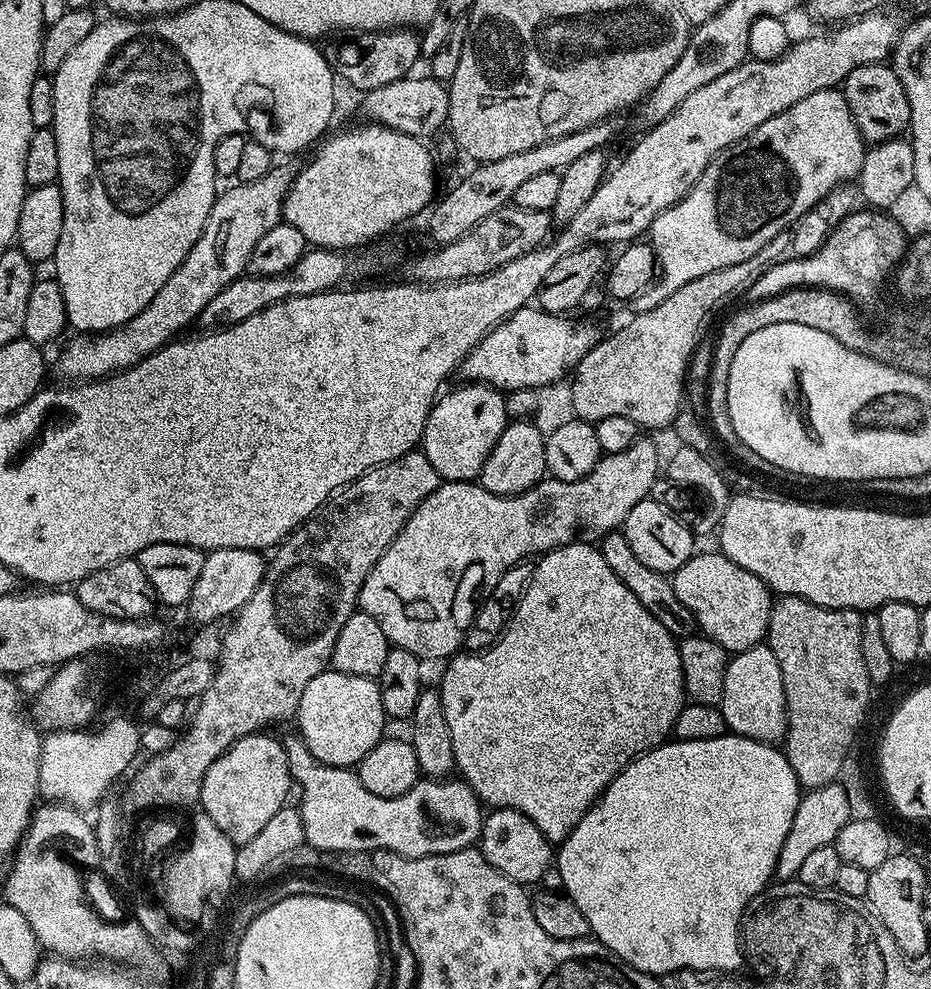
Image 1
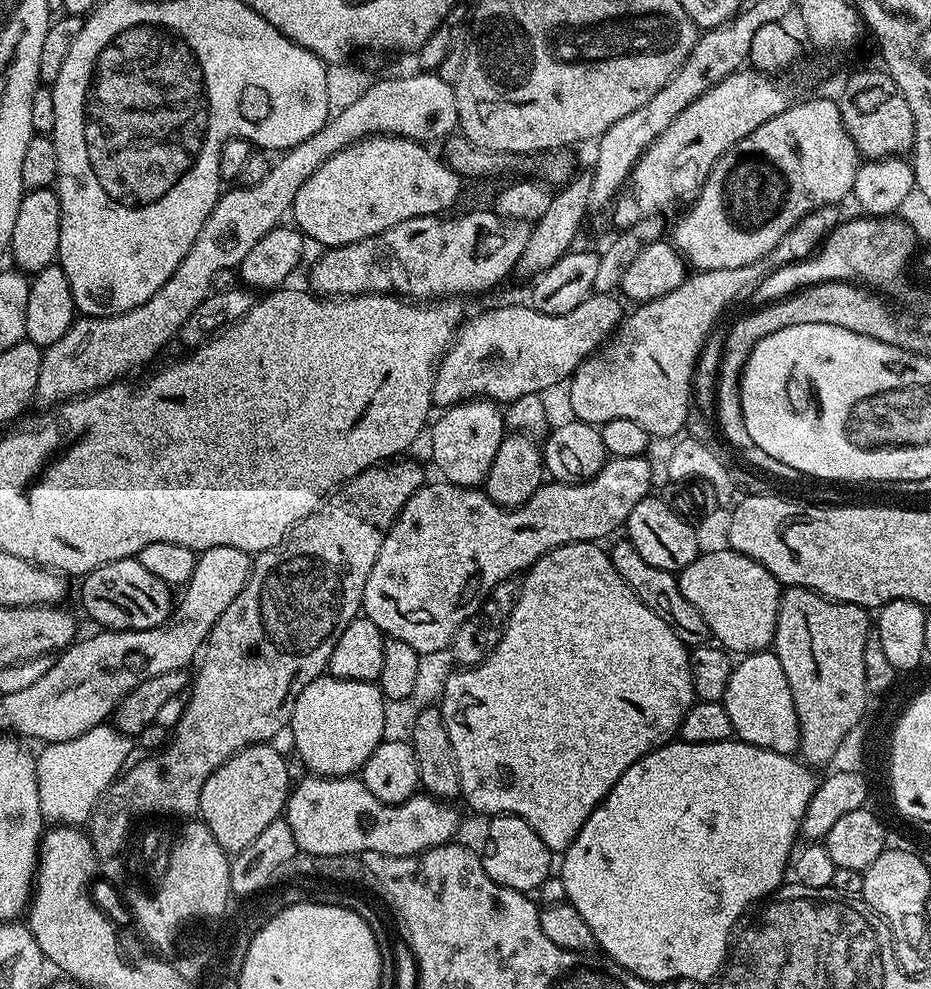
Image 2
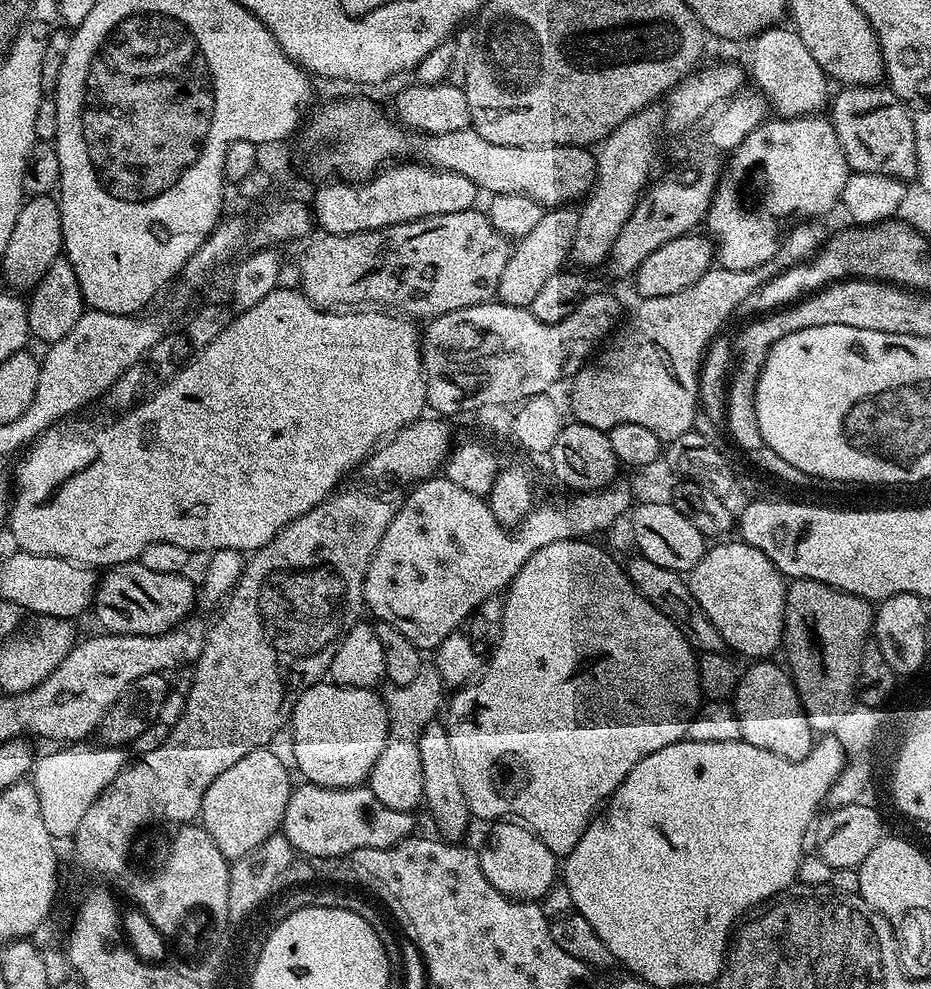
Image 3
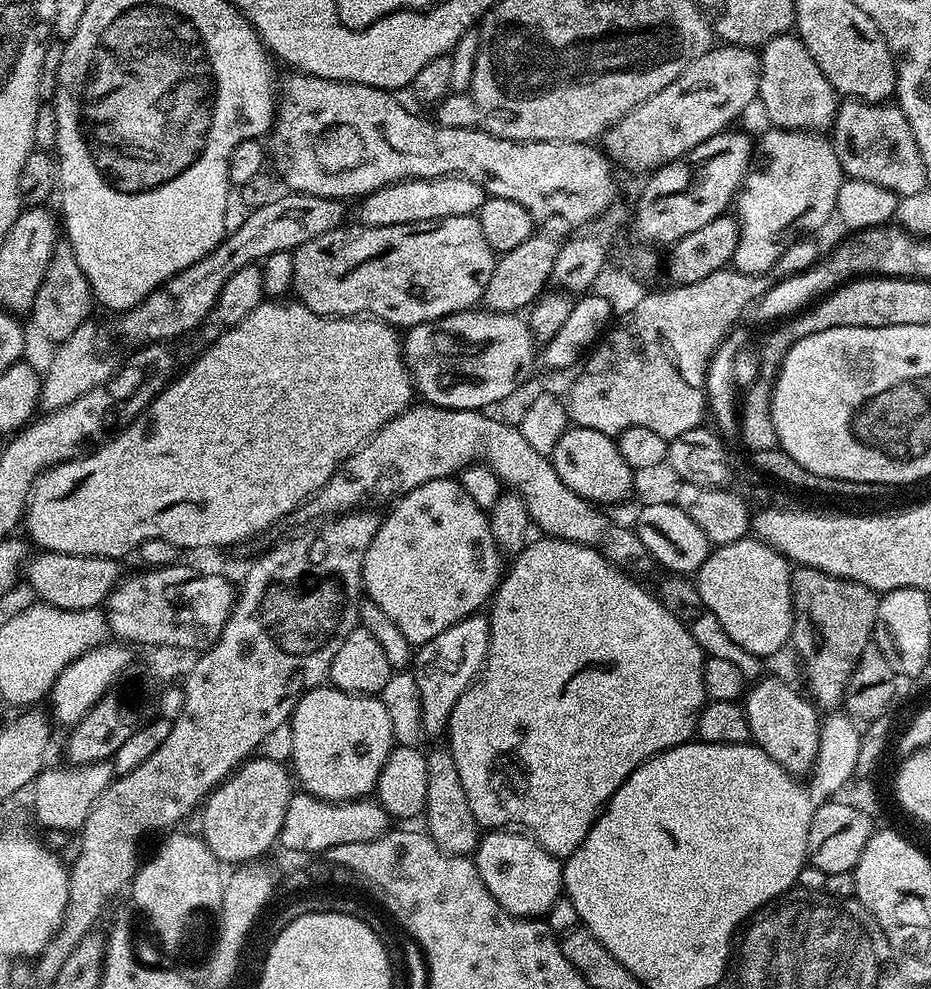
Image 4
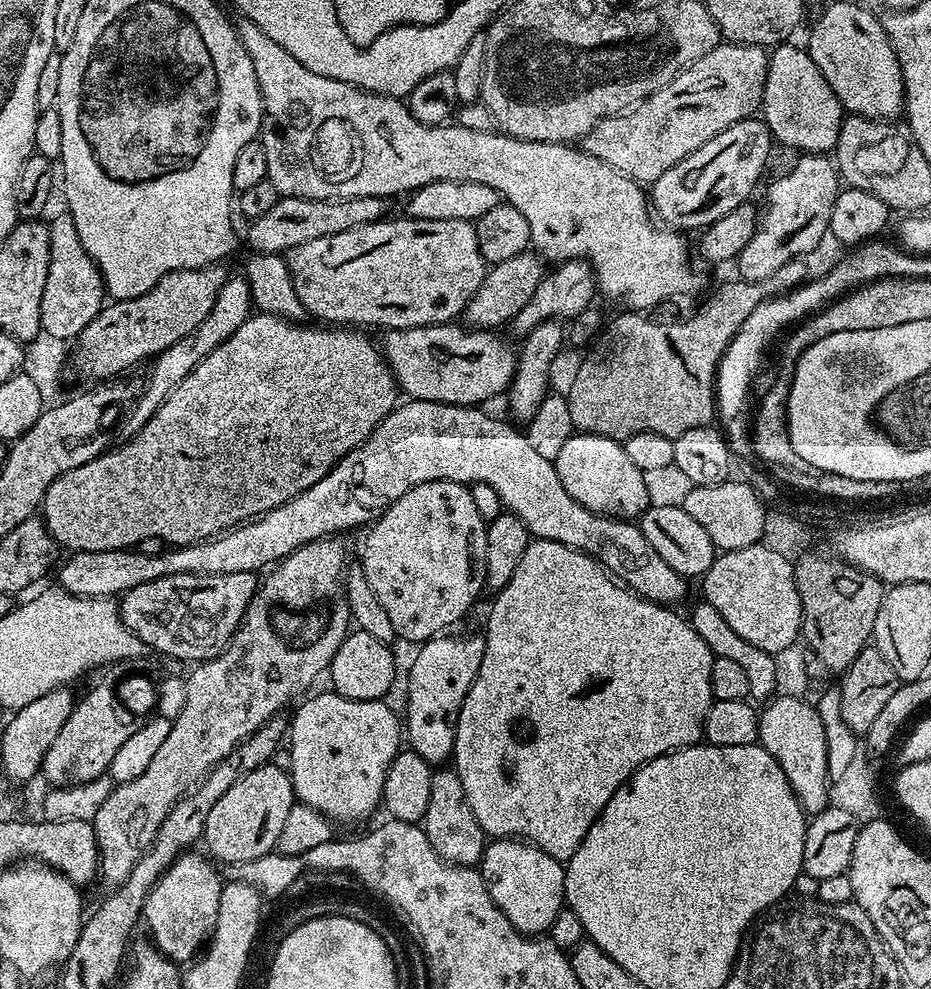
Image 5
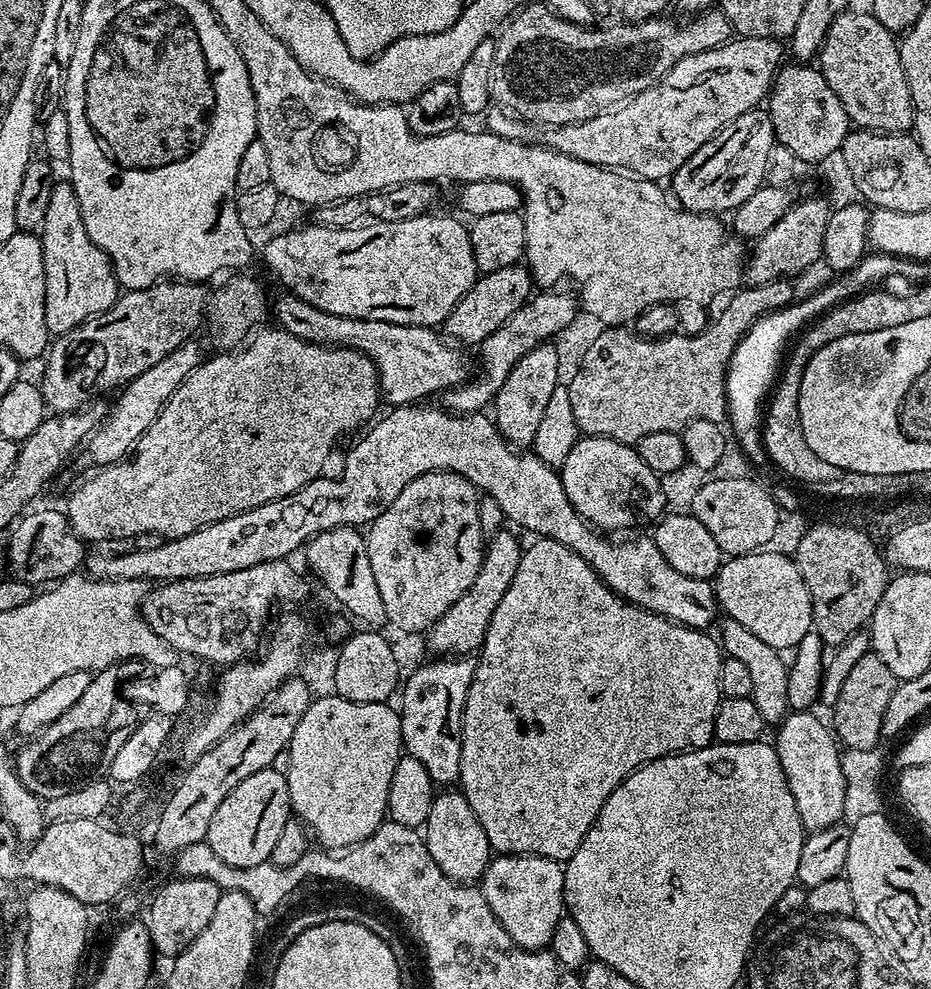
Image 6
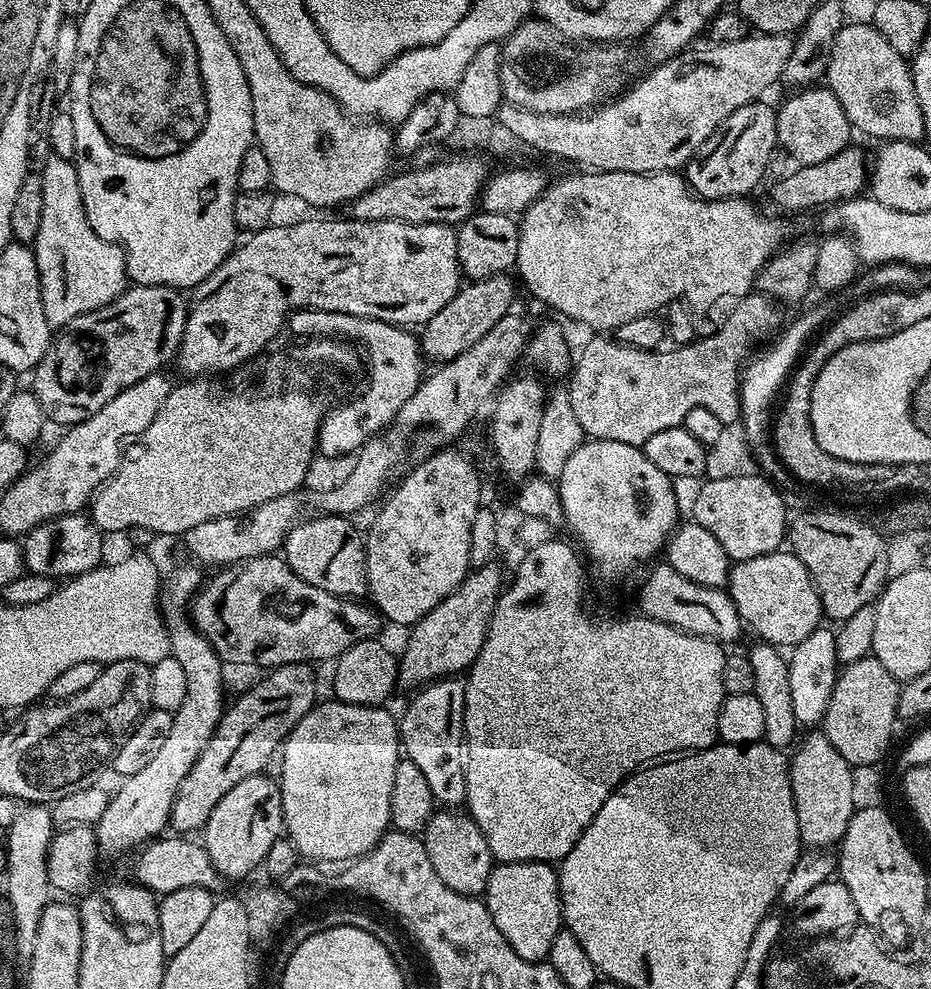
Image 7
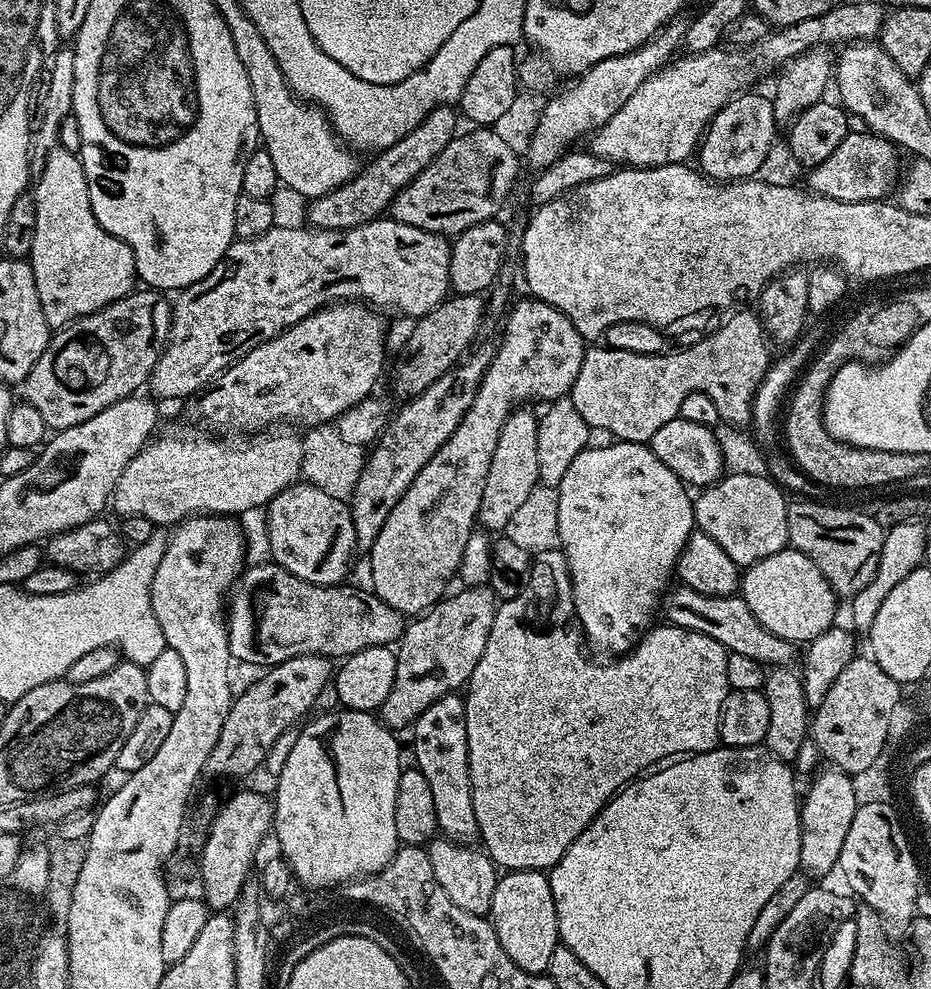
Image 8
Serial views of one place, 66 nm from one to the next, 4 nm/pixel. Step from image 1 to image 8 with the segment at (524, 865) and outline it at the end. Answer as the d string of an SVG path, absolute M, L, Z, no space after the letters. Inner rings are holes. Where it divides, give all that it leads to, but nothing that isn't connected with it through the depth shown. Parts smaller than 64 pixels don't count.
M505 871L494 886L490 919L498 934L498 942L502 942L502 950L506 950L514 966L527 972L547 973L550 957L554 955L554 950L560 943L560 935L554 910L554 894L543 871Z

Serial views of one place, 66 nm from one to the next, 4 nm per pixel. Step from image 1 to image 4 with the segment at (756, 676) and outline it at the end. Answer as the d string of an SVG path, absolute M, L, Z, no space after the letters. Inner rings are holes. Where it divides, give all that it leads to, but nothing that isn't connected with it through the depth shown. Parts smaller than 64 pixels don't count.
M767 676L755 681L742 700L751 743L793 776L807 777L816 764L820 745L821 713L803 691L795 692L786 681L779 680L776 676Z

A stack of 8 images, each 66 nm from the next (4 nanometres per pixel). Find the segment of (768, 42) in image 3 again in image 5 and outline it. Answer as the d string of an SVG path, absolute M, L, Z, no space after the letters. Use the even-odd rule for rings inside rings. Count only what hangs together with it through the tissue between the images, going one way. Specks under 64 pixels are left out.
M785 42L771 49L762 101L762 119L777 145L797 148L795 151L800 154L828 154L836 147L846 113L834 90L830 90L830 82L822 78L822 70L814 66L810 54L803 47L795 48L794 45Z

